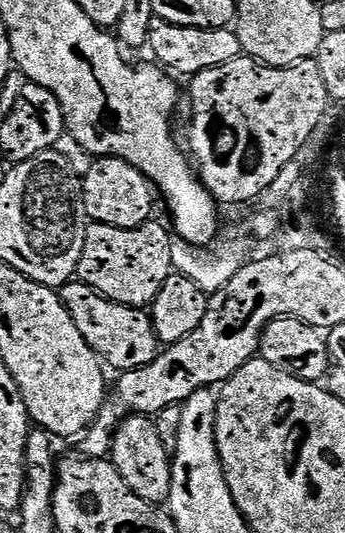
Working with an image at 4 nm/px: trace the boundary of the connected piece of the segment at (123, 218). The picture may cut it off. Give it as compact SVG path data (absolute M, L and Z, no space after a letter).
M101 157L90 162L91 170L82 174L85 211L94 224L136 229L148 224L151 204L156 194L147 176L128 161L116 157Z

